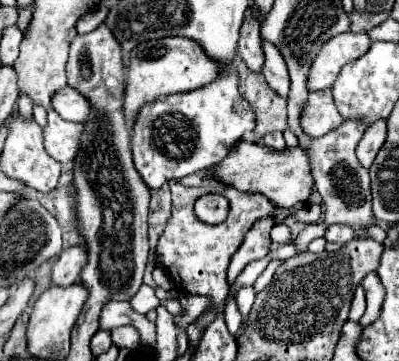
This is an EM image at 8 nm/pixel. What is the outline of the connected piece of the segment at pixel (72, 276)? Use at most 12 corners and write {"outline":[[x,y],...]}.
{"outline":[[85,247],[65,249],[51,269],[51,285],[77,283]]}

